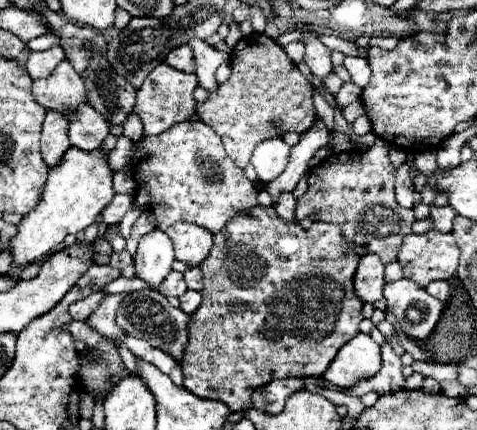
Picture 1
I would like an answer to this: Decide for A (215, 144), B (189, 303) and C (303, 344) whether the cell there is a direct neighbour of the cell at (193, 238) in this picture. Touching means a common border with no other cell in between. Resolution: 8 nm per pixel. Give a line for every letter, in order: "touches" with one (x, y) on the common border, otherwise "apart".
A: touches (193, 224)
B: apart
C: touches (209, 251)

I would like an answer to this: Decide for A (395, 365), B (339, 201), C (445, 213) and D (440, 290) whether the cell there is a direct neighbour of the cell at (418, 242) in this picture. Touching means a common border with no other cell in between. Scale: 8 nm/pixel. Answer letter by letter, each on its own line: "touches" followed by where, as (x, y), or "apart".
A: apart
B: touches (401, 244)
C: touches (441, 232)
D: touches (434, 280)

